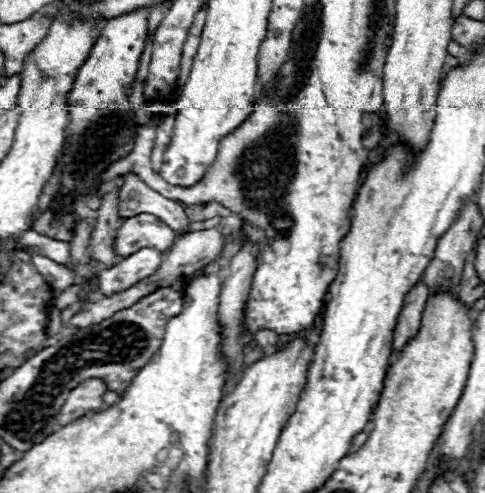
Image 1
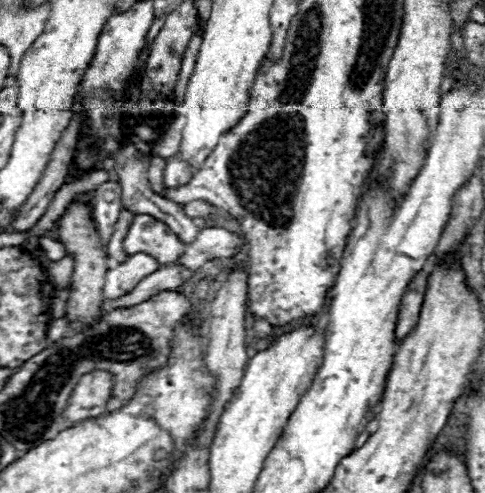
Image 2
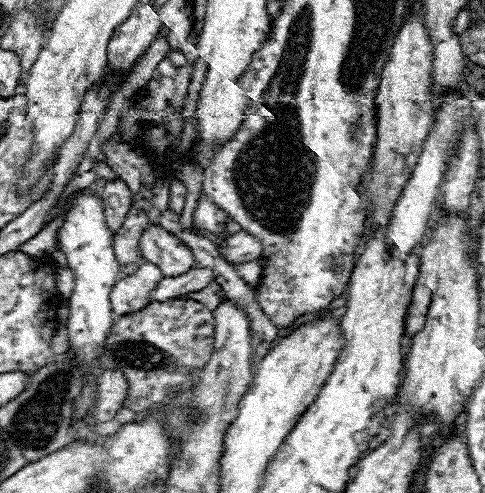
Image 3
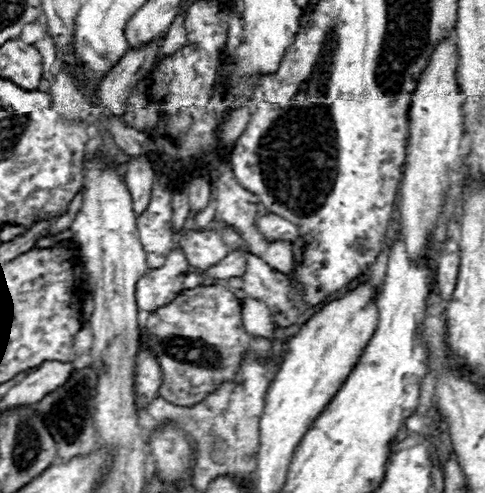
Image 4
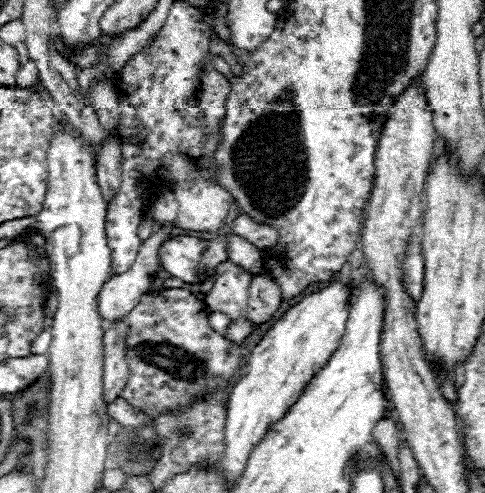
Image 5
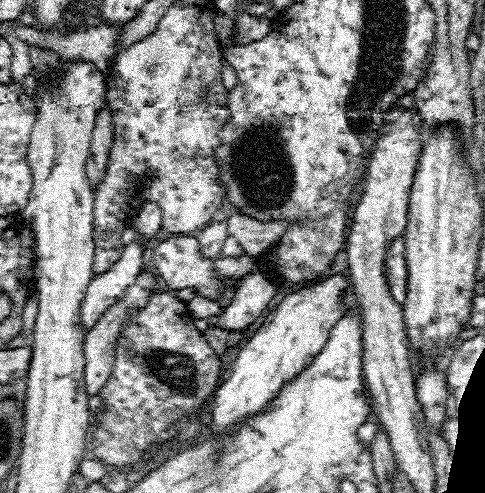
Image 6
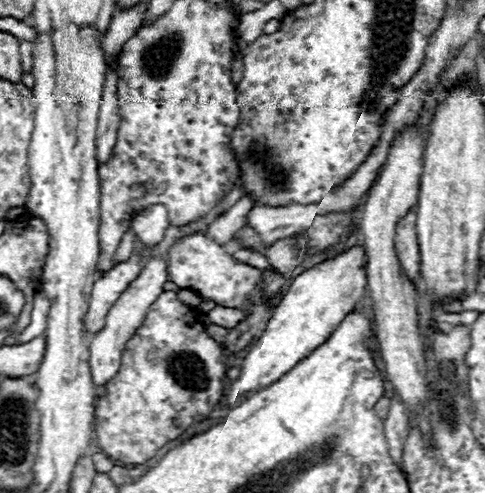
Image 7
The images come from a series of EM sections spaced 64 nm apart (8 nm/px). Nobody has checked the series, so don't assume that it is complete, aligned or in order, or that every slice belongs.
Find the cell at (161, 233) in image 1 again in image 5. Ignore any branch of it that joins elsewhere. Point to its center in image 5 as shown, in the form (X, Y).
(180, 257)

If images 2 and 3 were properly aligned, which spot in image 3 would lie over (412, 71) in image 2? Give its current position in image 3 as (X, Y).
(405, 63)

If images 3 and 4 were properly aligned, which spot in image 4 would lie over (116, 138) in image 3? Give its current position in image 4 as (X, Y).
(137, 129)

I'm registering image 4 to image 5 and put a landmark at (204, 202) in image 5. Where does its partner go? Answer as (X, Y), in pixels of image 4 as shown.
(235, 198)

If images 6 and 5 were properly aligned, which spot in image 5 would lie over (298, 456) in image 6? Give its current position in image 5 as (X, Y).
(319, 451)

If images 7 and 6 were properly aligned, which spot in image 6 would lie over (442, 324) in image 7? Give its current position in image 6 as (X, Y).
(429, 344)

